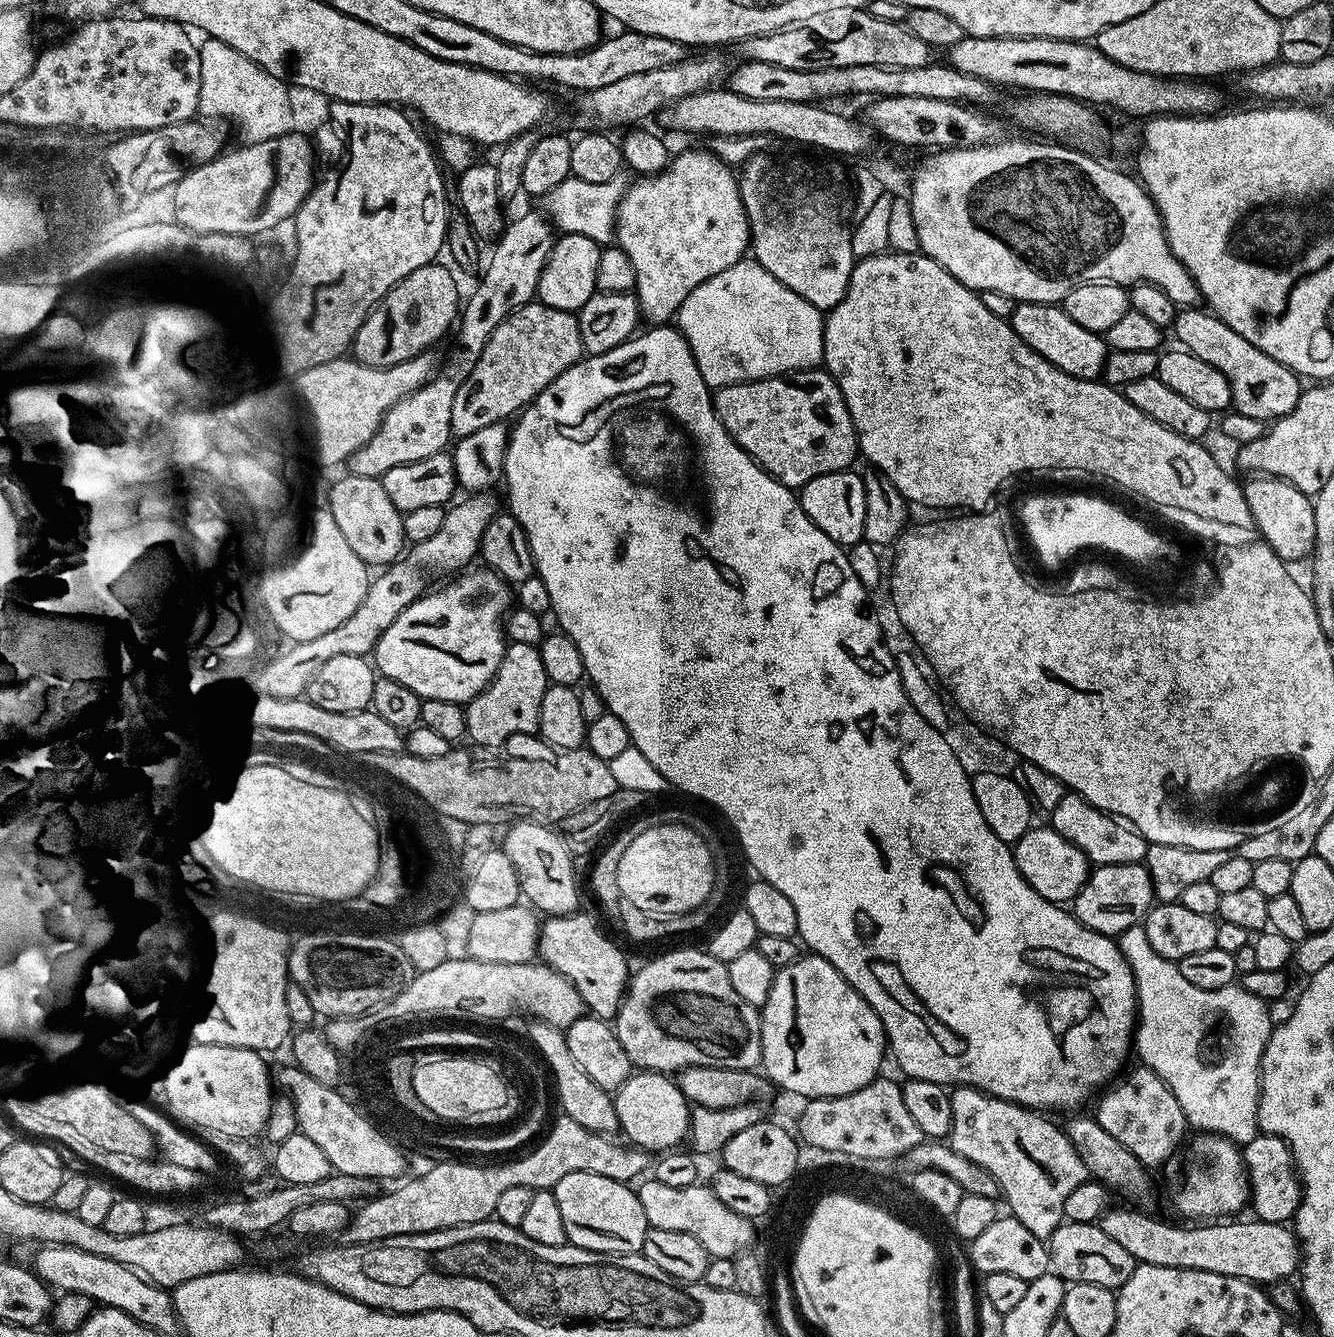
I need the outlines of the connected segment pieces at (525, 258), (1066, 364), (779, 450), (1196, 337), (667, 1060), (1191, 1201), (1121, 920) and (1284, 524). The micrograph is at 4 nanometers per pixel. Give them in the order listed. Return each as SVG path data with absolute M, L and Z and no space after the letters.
M528 212L505 227L495 241L496 249L488 260L488 269L485 270L476 293L469 300L467 297L463 301L462 311L458 316L460 349L452 356L452 372L456 377L437 374L417 392L412 392L411 395L399 400L388 411L375 438L352 456L350 461L352 476L382 478L390 470L394 470L394 466L422 462L422 458L430 458L449 447L448 439L452 440L454 436L452 430L454 398L460 389L460 380L457 378L463 378L471 372L490 334L511 312L516 312L523 304L533 303L540 275L546 266L552 245L558 239L552 220L547 215L537 212Z
M1017 303L1013 307L1010 323L1014 334L1018 334L1018 338L1022 338L1022 342L1026 342L1026 346L1030 346L1030 350L1034 350L1039 356L1046 358L1046 362L1058 366L1058 370L1062 370L1074 378L1082 378L1083 380L1101 379L1104 363L1110 351L1108 345L1104 342L1103 335L1099 332L1086 330L1086 326L1078 326L1078 322L1074 322L1074 318L1070 318L1070 314L1066 314L1063 307L1054 304Z
M826 370L790 372L722 386L715 389L712 404L730 438L787 488L799 490L818 474L851 469L852 459L857 459L856 427L838 382Z
M1188 306L1177 311L1170 332L1176 335L1175 343L1179 347L1193 352L1202 358L1202 362L1210 362L1210 366L1226 374L1226 382L1230 382L1232 408L1237 413L1271 422L1282 419L1290 414L1290 410L1294 410L1294 406L1298 406L1302 391L1301 377L1282 366L1282 362L1270 358L1270 354L1262 354L1262 350L1246 342L1242 334L1234 334L1234 330L1230 330L1230 326L1226 326L1226 322L1222 322L1211 311L1200 306Z
M676 948L673 952L668 952L665 956L656 956L649 964L644 964L640 969L635 969L631 977L628 990L624 993L624 1000L620 1003L620 1009L616 1012L614 1021L616 1037L618 1042L622 1042L622 1050L630 1058L630 1062L637 1069L650 1072L663 1072L665 1074L676 1074L686 1068L694 1066L716 1066L718 1068L746 1068L755 1069L761 1063L760 1051L762 1050L762 1038L760 1037L760 1012L738 990L734 990L734 985L730 983L728 965L718 958L714 958L707 950L700 952L696 948Z
M1196 1132L1183 1145L1179 1160L1180 1177L1172 1192L1172 1204L1182 1215L1192 1219L1189 1221L1212 1222L1217 1218L1232 1218L1243 1213L1240 1211L1250 1200L1248 1172L1244 1168L1243 1151L1233 1140L1213 1132Z
M1143 863L1119 864L1118 866L1097 864L1089 871L1088 881L1082 886L1082 890L1078 890L1075 900L1071 901L1070 911L1076 920L1082 922L1082 926L1086 926L1091 932L1116 938L1128 928L1137 927L1146 913L1152 909L1153 903L1152 879Z
M1256 474L1245 479L1242 487L1255 531L1260 531L1259 539L1270 546L1275 556L1285 562L1311 557L1312 548L1316 545L1313 497L1277 476Z

